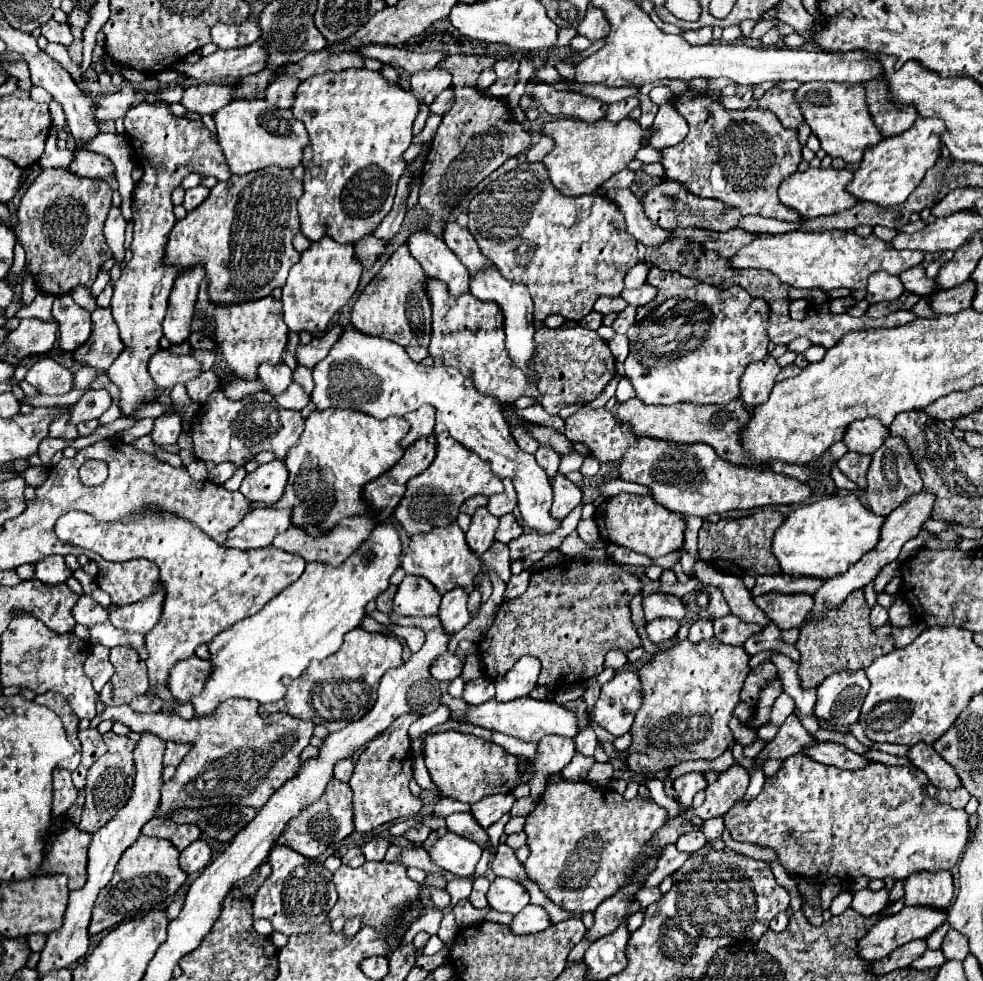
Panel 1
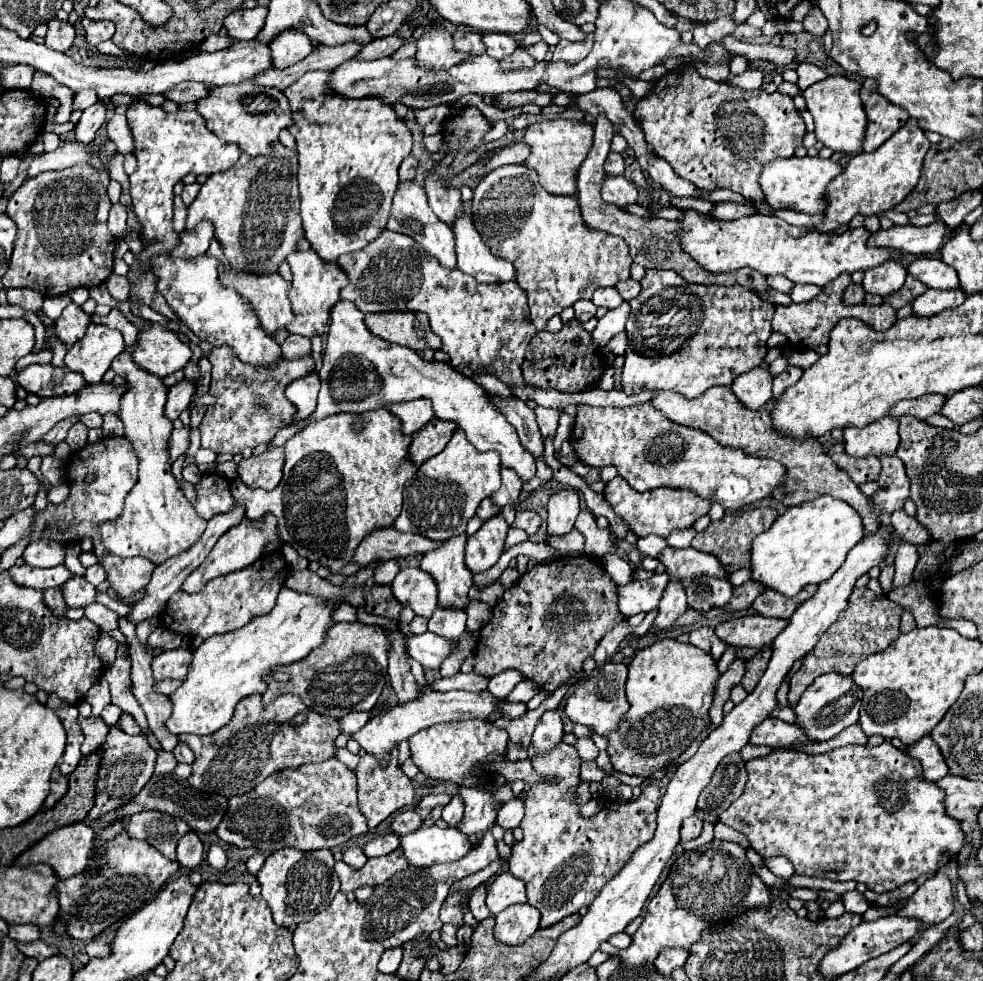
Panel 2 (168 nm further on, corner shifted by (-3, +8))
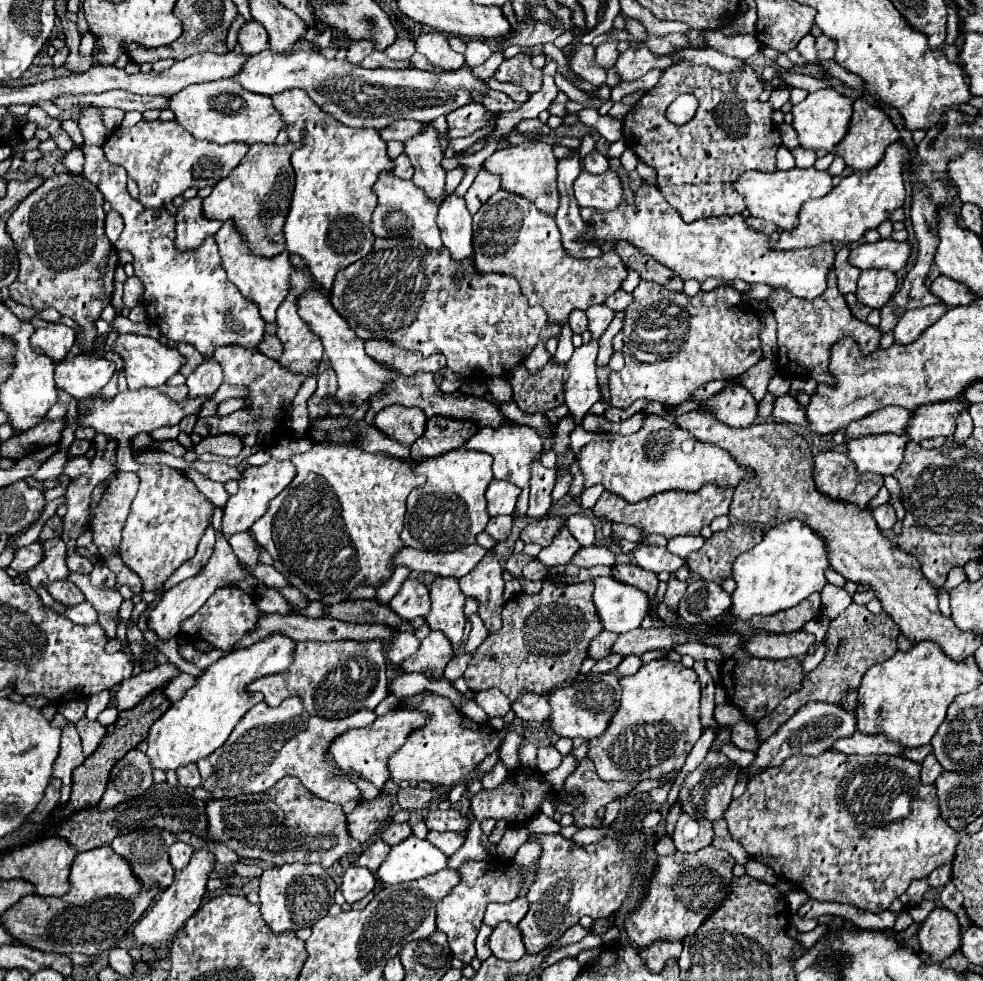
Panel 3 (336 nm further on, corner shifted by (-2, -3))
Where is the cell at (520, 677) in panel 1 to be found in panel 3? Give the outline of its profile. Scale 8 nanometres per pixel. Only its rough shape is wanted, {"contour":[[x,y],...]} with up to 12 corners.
{"contour":[[498,688],[482,690],[474,700],[488,716],[504,716],[510,700]]}

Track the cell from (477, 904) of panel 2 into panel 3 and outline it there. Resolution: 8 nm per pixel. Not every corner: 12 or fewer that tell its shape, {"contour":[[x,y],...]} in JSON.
{"contour":[[482,924],[476,938],[476,956],[486,960],[492,954],[488,936],[492,928]]}

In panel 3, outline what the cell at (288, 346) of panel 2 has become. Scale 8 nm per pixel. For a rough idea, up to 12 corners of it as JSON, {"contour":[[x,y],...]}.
{"contour":[[264,336],[258,346],[264,356],[278,360],[284,352],[276,336]]}

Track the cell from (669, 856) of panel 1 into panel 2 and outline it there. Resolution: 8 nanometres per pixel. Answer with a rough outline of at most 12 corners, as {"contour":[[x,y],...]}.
{"contour":[[881,745],[745,763],[719,819],[795,873],[887,893],[963,845]]}

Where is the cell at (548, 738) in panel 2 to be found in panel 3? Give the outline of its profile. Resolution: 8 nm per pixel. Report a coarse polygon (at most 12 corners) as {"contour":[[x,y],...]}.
{"contour":[[524,694],[512,704],[522,720],[548,722],[548,700]]}

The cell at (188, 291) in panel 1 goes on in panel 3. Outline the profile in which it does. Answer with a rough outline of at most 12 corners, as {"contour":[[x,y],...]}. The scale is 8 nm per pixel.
{"contour":[[202,200],[176,214],[176,250],[194,250],[222,224],[202,216]]}

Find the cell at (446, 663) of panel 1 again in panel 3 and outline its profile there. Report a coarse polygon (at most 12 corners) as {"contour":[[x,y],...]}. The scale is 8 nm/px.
{"contour":[[398,632],[388,658],[402,664],[420,648],[412,632]]}

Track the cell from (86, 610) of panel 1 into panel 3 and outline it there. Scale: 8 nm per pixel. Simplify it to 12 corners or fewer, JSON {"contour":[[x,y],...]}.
{"contour":[[70,580],[52,582],[50,596],[64,606],[78,606],[84,594]]}

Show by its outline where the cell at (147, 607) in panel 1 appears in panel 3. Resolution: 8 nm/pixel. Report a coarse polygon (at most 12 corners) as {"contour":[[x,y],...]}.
{"contour":[[290,460],[248,466],[222,536],[248,530],[294,478]]}

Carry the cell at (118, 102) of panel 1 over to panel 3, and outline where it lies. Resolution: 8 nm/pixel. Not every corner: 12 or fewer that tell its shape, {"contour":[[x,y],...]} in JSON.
{"contour":[[74,148],[64,158],[70,172],[80,174],[84,166],[82,148]]}

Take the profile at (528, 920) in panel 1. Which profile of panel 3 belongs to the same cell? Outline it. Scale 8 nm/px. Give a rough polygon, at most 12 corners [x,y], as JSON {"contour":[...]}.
{"contour":[[500,922],[490,950],[500,960],[526,954],[520,928]]}

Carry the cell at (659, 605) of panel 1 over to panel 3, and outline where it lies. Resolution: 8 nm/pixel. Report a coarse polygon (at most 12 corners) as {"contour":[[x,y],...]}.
{"contour":[[592,578],[604,630],[626,634],[650,612],[648,594]]}

